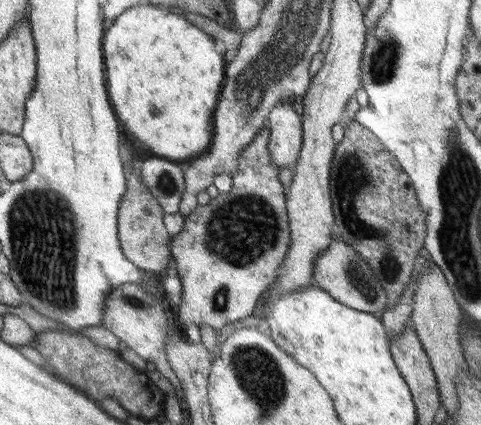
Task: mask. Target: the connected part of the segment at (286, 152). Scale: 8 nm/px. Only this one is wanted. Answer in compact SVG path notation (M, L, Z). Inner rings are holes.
M284 100L272 110L269 123L272 128L268 152L272 156L272 163L278 169L289 167L293 171L303 143L300 115L293 110L291 101Z

